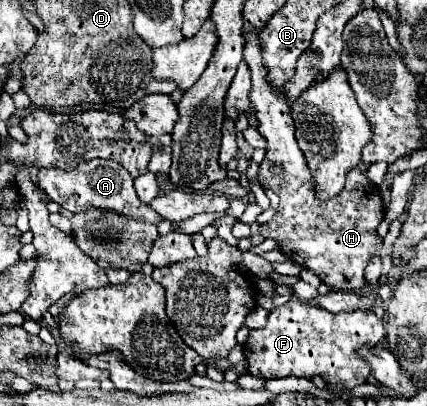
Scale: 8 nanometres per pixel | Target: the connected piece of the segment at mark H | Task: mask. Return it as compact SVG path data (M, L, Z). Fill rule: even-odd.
M245 34L245 40L247 44L243 50L243 58L251 68L253 78L251 100L255 118L259 122L257 130L267 140L265 160L259 166L259 182L263 188L271 188L279 196L277 214L267 224L261 224L259 232L263 238L275 240L279 244L279 250L289 260L313 270L329 288L341 292L357 290L365 284L363 270L369 264L371 254L375 252L379 240L377 226L385 216L379 190L367 180L367 176L359 168L355 168L347 176L347 184L337 198L331 198L327 202L315 202L311 176L307 174L307 162L295 142L291 110L287 110L287 106L279 102L279 94L271 94L271 90L267 90L267 82L263 82L257 34Z

